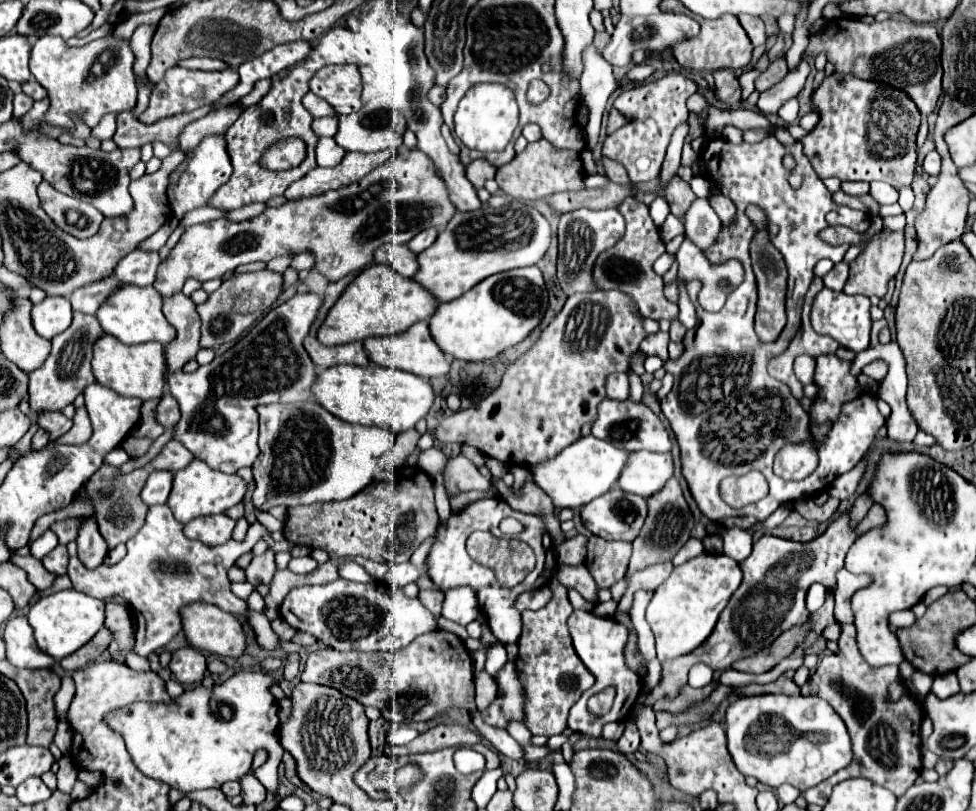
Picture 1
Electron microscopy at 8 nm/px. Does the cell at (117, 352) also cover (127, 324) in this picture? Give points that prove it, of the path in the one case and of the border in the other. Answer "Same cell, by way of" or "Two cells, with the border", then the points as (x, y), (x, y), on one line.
Two cells, with the border (103, 332), (113, 335), (122, 343), (128, 345), (147, 343), (148, 341), (157, 341), (158, 343), (162, 343), (162, 345), (164, 345)

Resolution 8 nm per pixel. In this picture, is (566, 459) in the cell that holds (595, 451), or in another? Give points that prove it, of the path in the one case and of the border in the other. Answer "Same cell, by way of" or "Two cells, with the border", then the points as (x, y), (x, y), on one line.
Same cell, by way of (581, 452)

